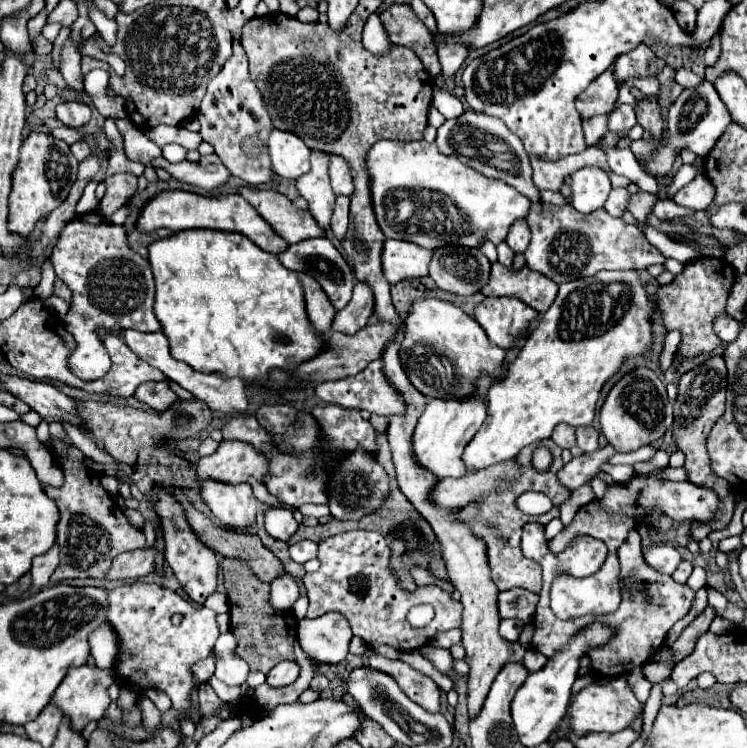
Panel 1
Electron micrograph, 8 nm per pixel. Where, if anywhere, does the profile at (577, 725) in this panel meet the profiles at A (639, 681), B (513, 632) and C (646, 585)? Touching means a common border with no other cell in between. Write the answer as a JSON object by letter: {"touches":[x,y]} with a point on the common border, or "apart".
{"A":{"touches":[633,693]},"B":"apart","C":{"touches":[618,675]}}

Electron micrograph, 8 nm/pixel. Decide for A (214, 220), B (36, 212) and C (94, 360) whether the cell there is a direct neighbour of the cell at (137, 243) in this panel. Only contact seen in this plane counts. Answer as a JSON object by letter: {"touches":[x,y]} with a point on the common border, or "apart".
{"A":{"touches":[155,230]},"B":"apart","C":{"touches":[133,249]}}

